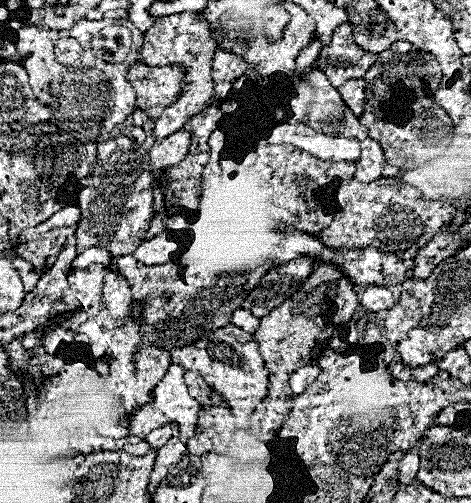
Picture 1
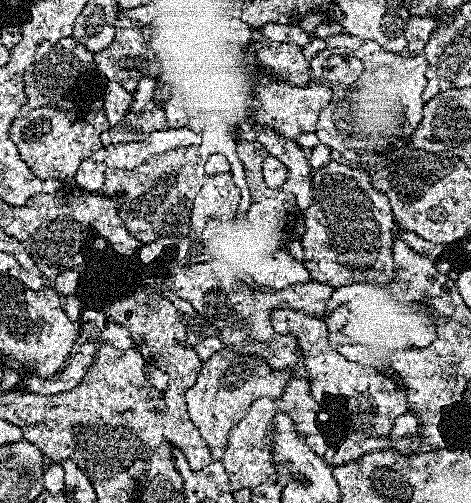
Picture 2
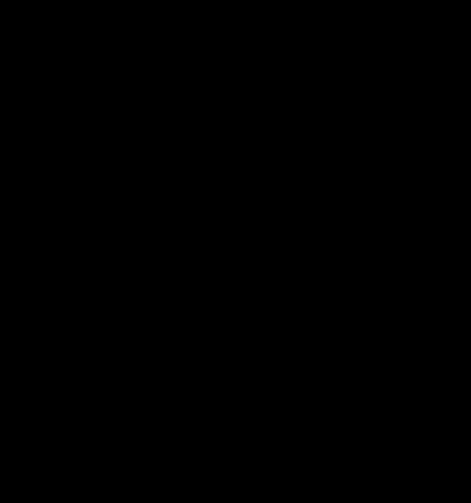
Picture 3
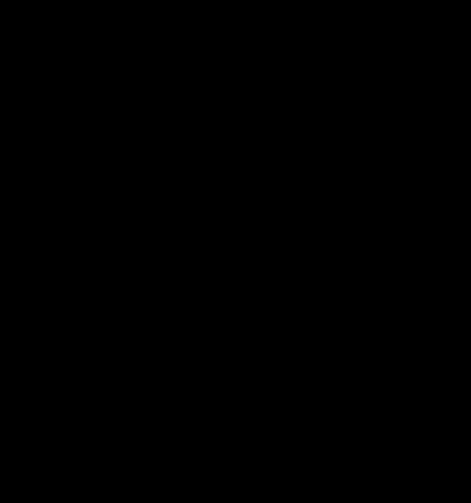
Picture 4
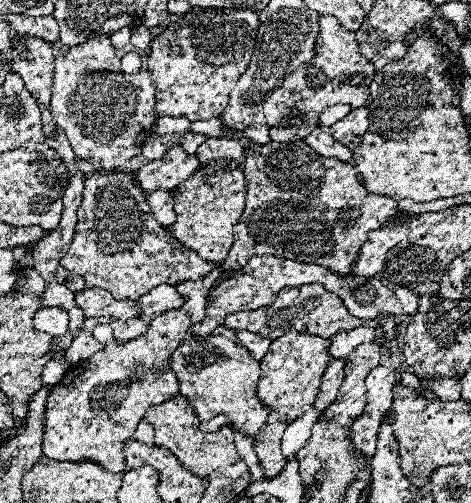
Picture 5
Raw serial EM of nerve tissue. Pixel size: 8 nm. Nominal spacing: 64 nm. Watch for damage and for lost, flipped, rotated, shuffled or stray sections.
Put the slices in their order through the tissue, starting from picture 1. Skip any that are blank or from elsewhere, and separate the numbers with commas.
1, 2, 5

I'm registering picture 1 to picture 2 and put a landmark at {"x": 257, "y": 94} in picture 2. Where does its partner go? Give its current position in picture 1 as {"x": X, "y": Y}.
{"x": 198, "y": 68}

